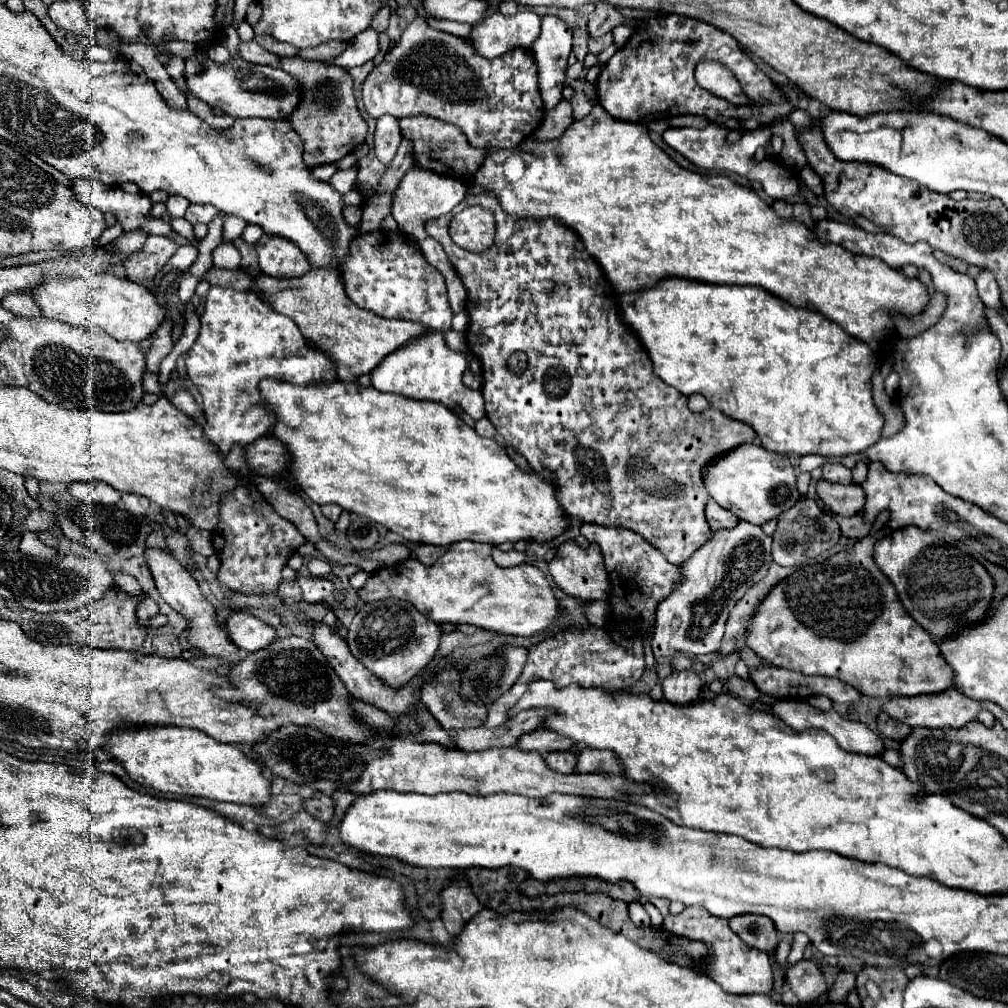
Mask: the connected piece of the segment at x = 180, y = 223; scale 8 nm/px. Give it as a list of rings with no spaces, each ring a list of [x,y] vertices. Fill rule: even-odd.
[[[172,219],[172,229],[176,229],[184,239],[188,239],[190,243],[198,243],[198,239],[196,239],[196,235],[194,235],[194,229],[192,229],[192,225],[186,221],[186,219]]]

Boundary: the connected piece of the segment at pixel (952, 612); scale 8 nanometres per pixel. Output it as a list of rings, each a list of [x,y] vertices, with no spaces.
[[[904,527],[894,531],[892,537],[882,537],[874,547],[874,561],[894,583],[910,617],[914,617],[936,641],[966,625],[982,621],[982,615],[990,611],[994,597],[992,575],[978,559],[930,531]]]

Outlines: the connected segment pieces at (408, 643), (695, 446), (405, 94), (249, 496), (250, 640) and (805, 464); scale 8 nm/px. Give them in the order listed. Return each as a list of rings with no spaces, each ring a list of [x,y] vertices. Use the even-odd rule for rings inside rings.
[[[382,599],[374,603],[366,603],[352,619],[346,643],[352,655],[366,665],[376,677],[384,681],[384,685],[404,685],[414,675],[418,675],[436,655],[440,643],[442,627],[422,615],[414,605],[402,599]]]
[[[482,191],[478,195],[468,195],[462,203],[460,209],[456,209],[456,213],[460,213],[464,207],[468,205],[488,205],[494,211],[496,217],[496,239],[494,245],[484,251],[484,253],[468,253],[464,249],[460,249],[448,235],[448,225],[452,221],[450,213],[438,217],[438,219],[430,219],[426,221],[426,233],[440,241],[450,263],[454,265],[454,269],[458,271],[458,275],[464,281],[464,287],[468,291],[468,313],[470,313],[470,325],[466,329],[466,339],[468,339],[468,347],[470,351],[480,359],[482,363],[482,395],[486,401],[486,417],[490,419],[490,423],[496,427],[496,431],[506,439],[506,443],[510,443],[518,453],[522,453],[526,457],[526,461],[530,463],[530,467],[544,471],[550,469],[554,475],[558,475],[558,501],[560,505],[564,505],[566,513],[570,513],[570,517],[586,521],[586,523],[596,523],[596,525],[610,525],[610,527],[624,527],[630,529],[634,533],[638,533],[640,537],[644,537],[644,541],[648,541],[650,545],[654,545],[670,563],[674,565],[682,565],[684,561],[690,559],[690,555],[700,549],[710,537],[712,537],[712,529],[706,521],[704,509],[706,503],[710,499],[704,481],[702,481],[702,469],[706,463],[714,461],[716,457],[726,455],[728,451],[744,445],[744,443],[752,443],[756,439],[756,431],[750,429],[750,425],[730,419],[726,417],[722,411],[708,407],[702,413],[692,413],[688,409],[688,401],[684,403],[684,395],[678,393],[674,387],[662,383],[662,379],[658,379],[654,375],[652,369],[652,361],[646,353],[646,349],[642,347],[642,343],[638,341],[638,337],[632,333],[632,329],[622,321],[622,313],[620,313],[620,299],[618,293],[610,287],[610,281],[606,279],[606,275],[602,273],[600,265],[590,257],[590,253],[580,247],[578,249],[578,235],[568,229],[566,225],[560,225],[560,221],[556,219],[534,219],[534,217],[510,217],[498,197],[490,191]],[[514,351],[524,351],[528,355],[528,371],[524,371],[522,375],[514,375],[508,371],[506,361]]]
[[[418,17],[404,29],[402,39],[392,47],[392,51],[386,53],[384,61],[372,69],[364,83],[362,97],[368,115],[372,115],[374,119],[386,113],[396,119],[408,115],[436,117],[440,121],[458,125],[462,133],[468,137],[470,145],[478,149],[518,147],[520,139],[524,141],[526,137],[530,137],[544,117],[544,105],[538,89],[538,71],[530,49],[516,47],[496,59],[484,59],[476,55],[476,51],[470,47],[466,39],[458,39],[450,33],[438,33],[436,29],[428,29],[422,17]]]
[[[238,475],[238,479],[238,487],[222,499],[220,523],[212,531],[214,547],[222,561],[218,581],[246,595],[276,593],[278,583],[282,579],[282,567],[306,539],[290,521],[282,519],[272,509],[272,505],[262,497],[254,483],[250,483],[242,475]]]
[[[232,611],[226,619],[226,629],[234,645],[242,651],[260,651],[278,639],[278,633],[272,625],[256,619],[246,611]]]
[[[804,455],[804,457],[800,457],[798,459],[798,469],[800,471],[814,471],[816,467],[822,467],[826,463],[826,459],[824,457],[820,457],[820,455]]]

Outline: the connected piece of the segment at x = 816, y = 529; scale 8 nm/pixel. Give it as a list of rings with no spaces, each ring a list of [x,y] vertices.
[[[802,499],[794,509],[788,509],[778,517],[778,529],[774,533],[774,543],[772,543],[772,557],[778,565],[790,567],[790,565],[804,565],[820,557],[824,551],[832,549],[840,539],[840,527],[834,521],[832,515],[822,511],[816,501],[812,499]]]

